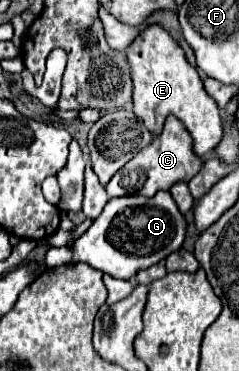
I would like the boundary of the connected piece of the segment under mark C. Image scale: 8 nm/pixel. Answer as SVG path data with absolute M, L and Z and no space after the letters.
M167 117L161 133L155 135L151 145L141 149L115 177L107 183L109 197L123 197L123 195L143 195L153 197L157 191L167 191L173 183L185 181L189 183L199 169L203 167L203 157L193 153L193 141L183 123L177 117Z

